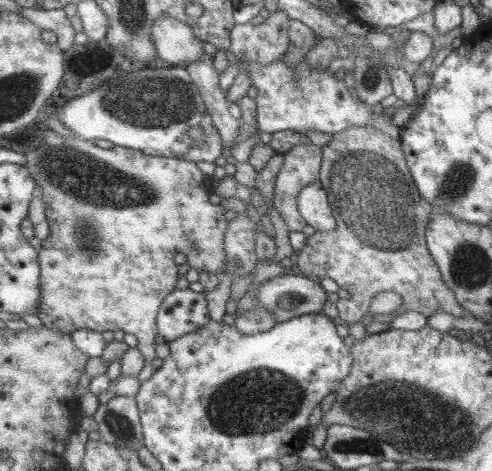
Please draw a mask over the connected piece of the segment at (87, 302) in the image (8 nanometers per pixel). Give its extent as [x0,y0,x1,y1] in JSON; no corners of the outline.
[26,132,231,361]

